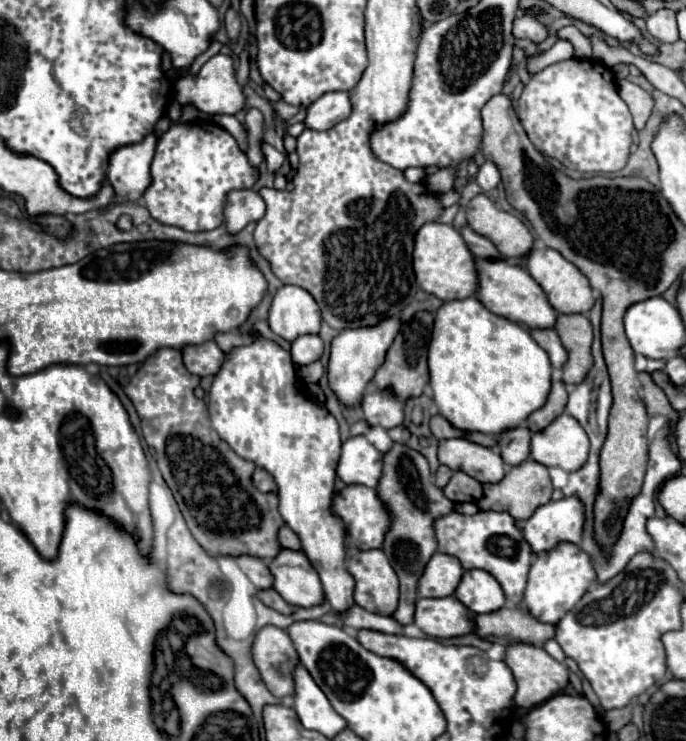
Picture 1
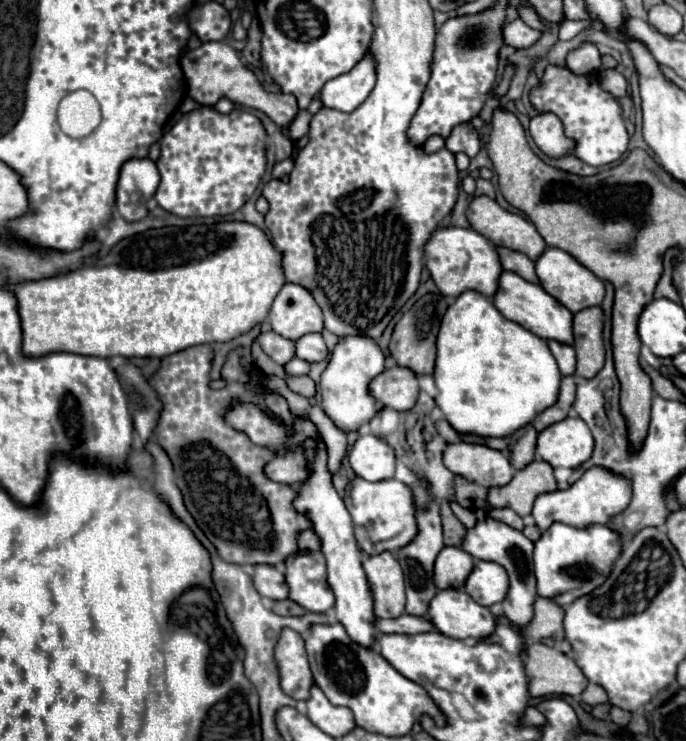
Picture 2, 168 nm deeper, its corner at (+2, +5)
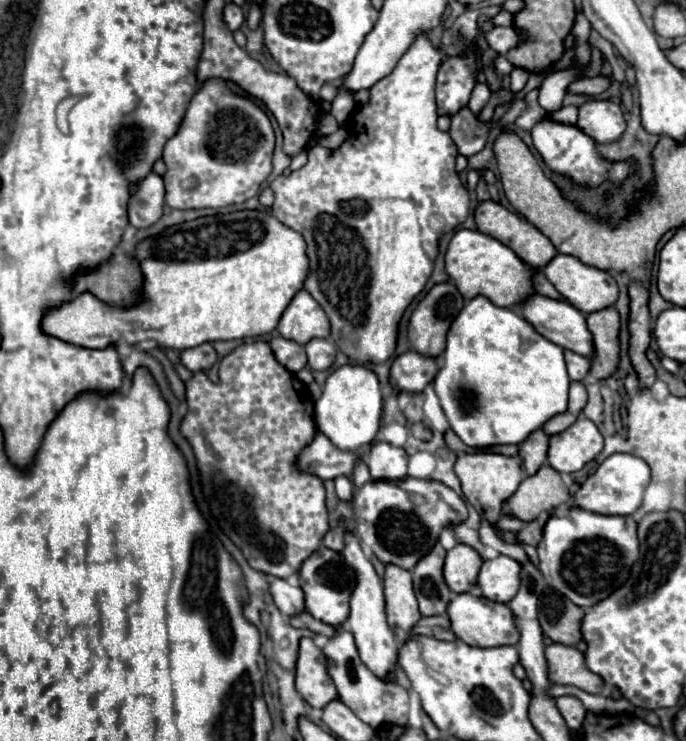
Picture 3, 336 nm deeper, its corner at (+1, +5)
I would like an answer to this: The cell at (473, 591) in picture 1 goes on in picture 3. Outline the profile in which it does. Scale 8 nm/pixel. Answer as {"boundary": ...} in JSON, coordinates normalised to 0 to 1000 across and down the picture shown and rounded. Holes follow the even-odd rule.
{"boundary":[[[724,750],[704,758],[695,791],[704,804],[724,812],[742,812],[759,788],[759,761],[742,750]]]}

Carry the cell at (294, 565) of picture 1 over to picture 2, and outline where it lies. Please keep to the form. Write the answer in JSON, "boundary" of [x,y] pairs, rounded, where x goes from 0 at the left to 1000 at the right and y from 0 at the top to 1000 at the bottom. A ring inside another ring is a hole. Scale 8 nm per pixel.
{"boundary":[[[431,745],[423,748],[414,756],[417,764],[417,788],[423,794],[420,807],[434,812],[440,821],[452,823],[452,826],[475,826],[478,821],[487,818],[487,804],[484,796],[478,794],[475,785],[475,761],[472,761],[472,750],[469,745]]]}

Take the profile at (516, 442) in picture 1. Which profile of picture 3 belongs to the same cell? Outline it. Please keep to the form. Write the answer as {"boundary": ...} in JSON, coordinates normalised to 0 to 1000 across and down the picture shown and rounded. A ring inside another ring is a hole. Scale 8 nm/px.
{"boundary":[[[780,580],[757,602],[757,615],[762,621],[762,634],[768,642],[777,642],[794,626],[797,607],[800,607],[800,588],[792,580]]]}

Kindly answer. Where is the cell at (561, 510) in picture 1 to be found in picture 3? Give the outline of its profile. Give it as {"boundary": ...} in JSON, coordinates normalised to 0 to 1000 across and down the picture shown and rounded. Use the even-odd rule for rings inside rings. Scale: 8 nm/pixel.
{"boundary":[[[894,613],[841,661],[841,667],[835,669],[835,683],[853,686],[859,691],[914,696],[914,694],[923,694],[934,683],[937,664],[946,656],[946,650],[949,650],[949,634],[940,621],[923,613]]]}

